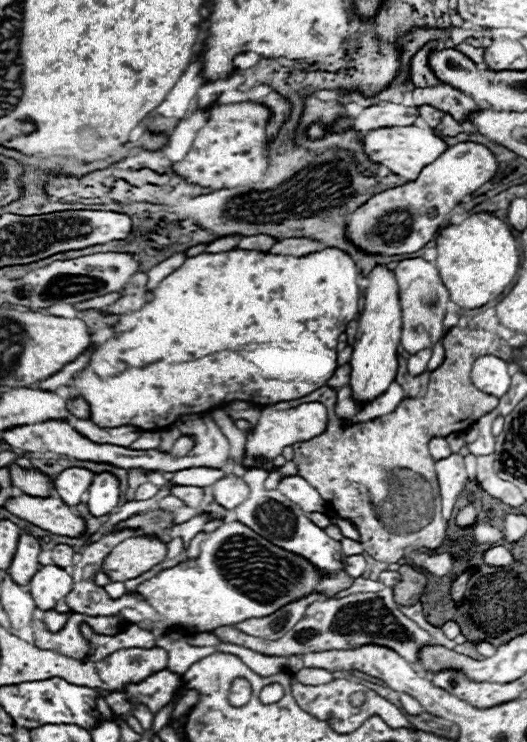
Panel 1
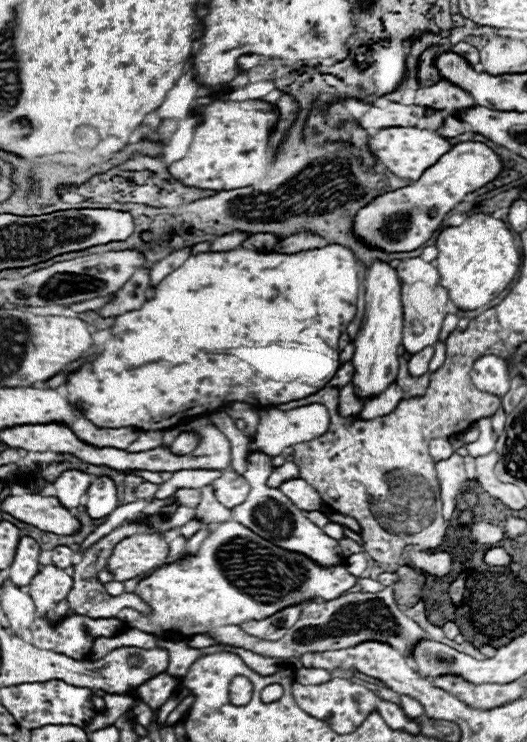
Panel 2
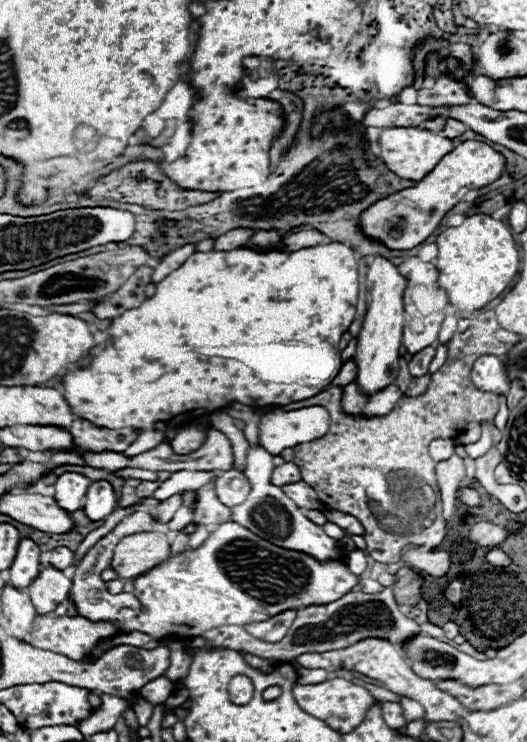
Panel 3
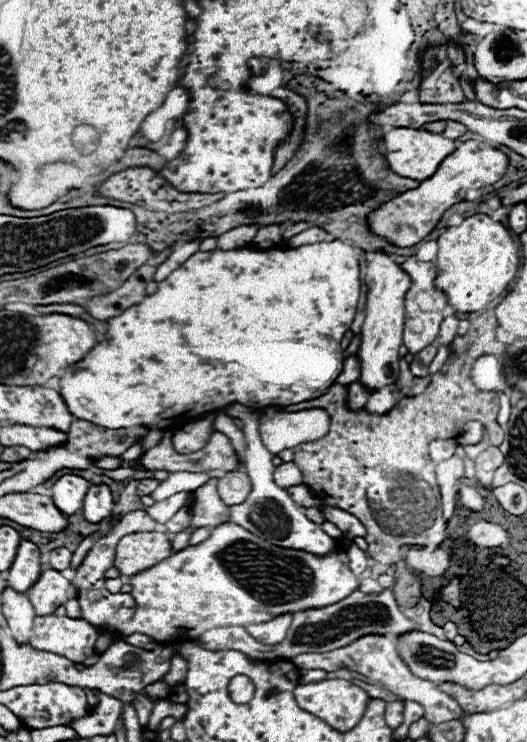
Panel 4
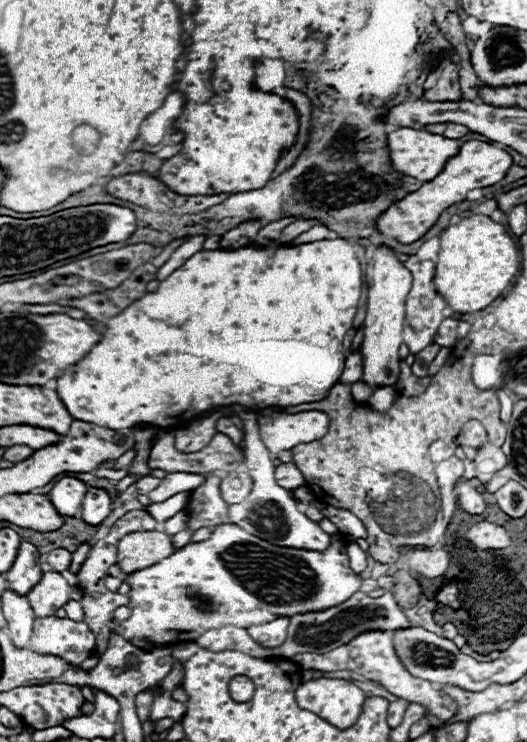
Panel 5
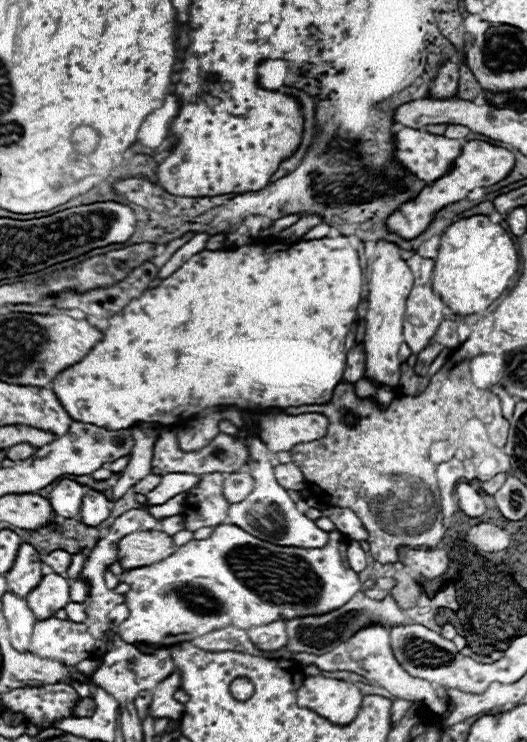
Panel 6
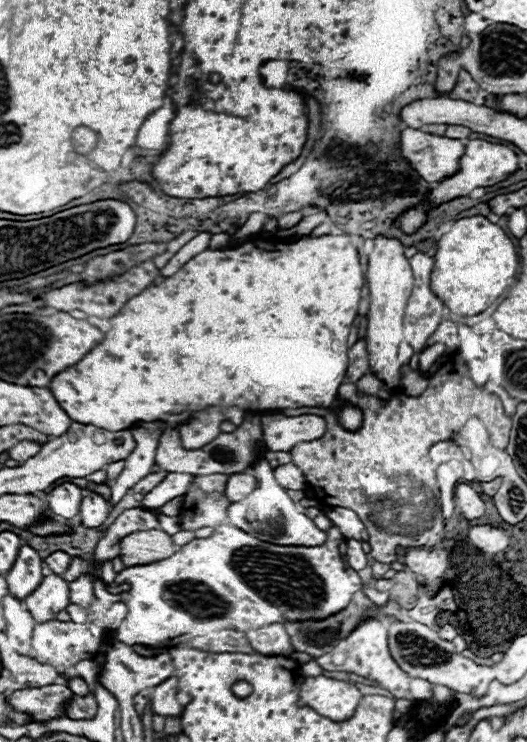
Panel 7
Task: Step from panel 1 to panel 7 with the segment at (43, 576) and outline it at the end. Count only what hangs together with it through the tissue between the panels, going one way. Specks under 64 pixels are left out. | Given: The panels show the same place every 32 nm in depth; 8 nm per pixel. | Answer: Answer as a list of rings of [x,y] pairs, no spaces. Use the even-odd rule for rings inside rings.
[[[58,574],[44,576],[40,586],[34,590],[34,594],[28,594],[24,602],[26,608],[34,614],[36,622],[52,620],[60,610],[64,610],[70,604],[68,582]]]

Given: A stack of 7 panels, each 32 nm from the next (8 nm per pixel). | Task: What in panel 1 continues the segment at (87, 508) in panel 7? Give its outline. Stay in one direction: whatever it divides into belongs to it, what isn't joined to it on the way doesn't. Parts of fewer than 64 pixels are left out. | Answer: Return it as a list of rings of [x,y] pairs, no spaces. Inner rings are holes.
[[[112,472],[94,474],[94,482],[88,488],[88,508],[92,516],[110,514],[120,502],[120,480]]]

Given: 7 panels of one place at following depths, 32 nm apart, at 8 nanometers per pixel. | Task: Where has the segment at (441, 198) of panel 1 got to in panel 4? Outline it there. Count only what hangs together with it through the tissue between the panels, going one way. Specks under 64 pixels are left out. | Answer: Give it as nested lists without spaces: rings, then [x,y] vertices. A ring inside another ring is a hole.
[[[466,140],[450,156],[446,156],[438,170],[430,178],[422,180],[418,188],[406,190],[404,194],[398,194],[380,208],[372,210],[366,218],[368,228],[372,234],[386,238],[398,248],[410,248],[422,242],[436,228],[442,214],[454,204],[462,202],[470,188],[484,188],[498,182],[504,176],[506,166],[508,158],[500,150],[480,140]]]

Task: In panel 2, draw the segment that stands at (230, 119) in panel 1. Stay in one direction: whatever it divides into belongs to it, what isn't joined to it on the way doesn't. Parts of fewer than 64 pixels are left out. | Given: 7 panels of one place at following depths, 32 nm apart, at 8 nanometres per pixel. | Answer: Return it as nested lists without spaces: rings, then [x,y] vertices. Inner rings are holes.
[[[218,94],[208,106],[196,108],[196,112],[202,114],[204,122],[196,130],[188,154],[168,166],[170,174],[186,186],[208,190],[230,190],[258,184],[268,170],[268,136],[278,116],[276,108],[260,100],[222,102]]]

